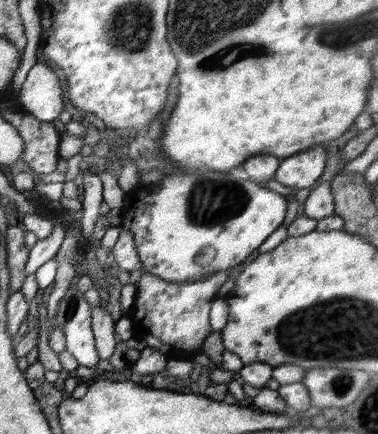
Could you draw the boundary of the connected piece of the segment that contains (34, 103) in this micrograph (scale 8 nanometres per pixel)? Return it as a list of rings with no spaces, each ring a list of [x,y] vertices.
[[[47,63],[30,69],[17,100],[26,112],[44,121],[51,122],[64,111],[60,79]]]

